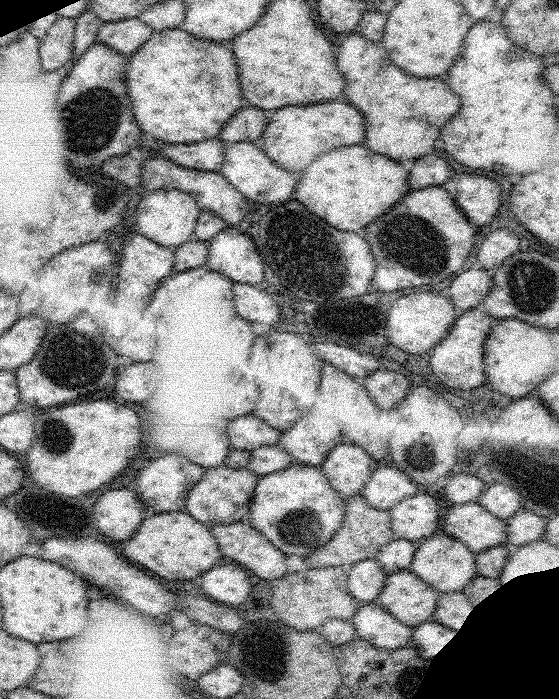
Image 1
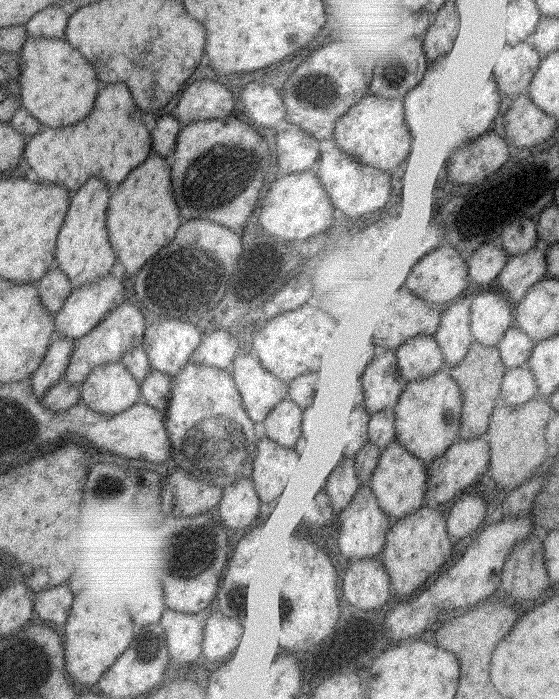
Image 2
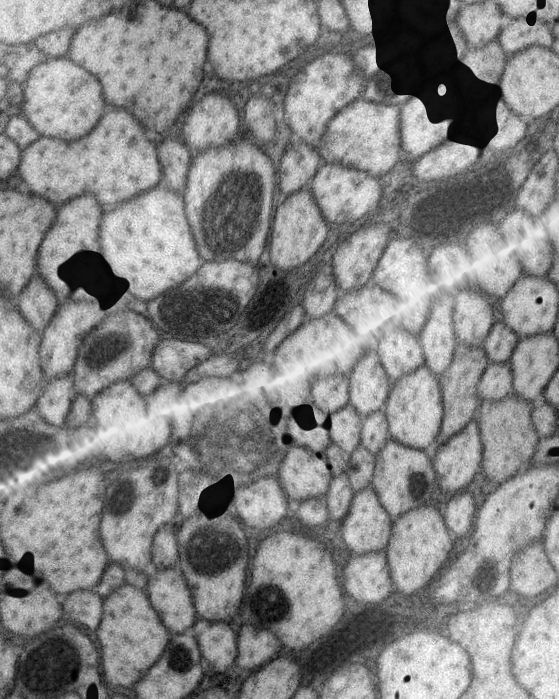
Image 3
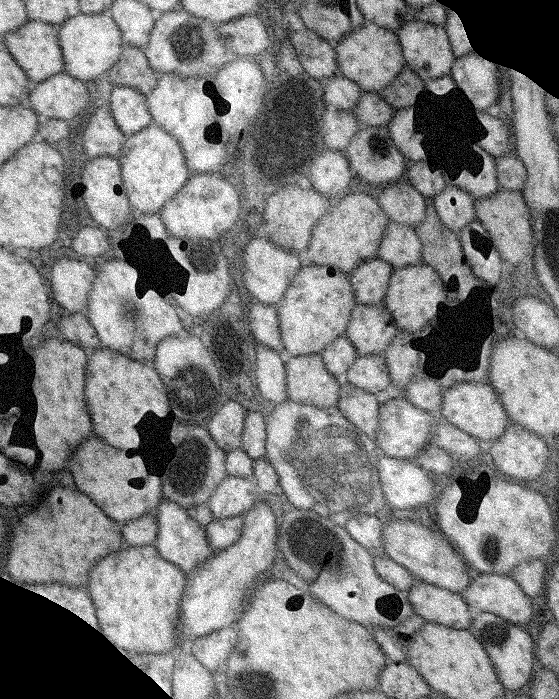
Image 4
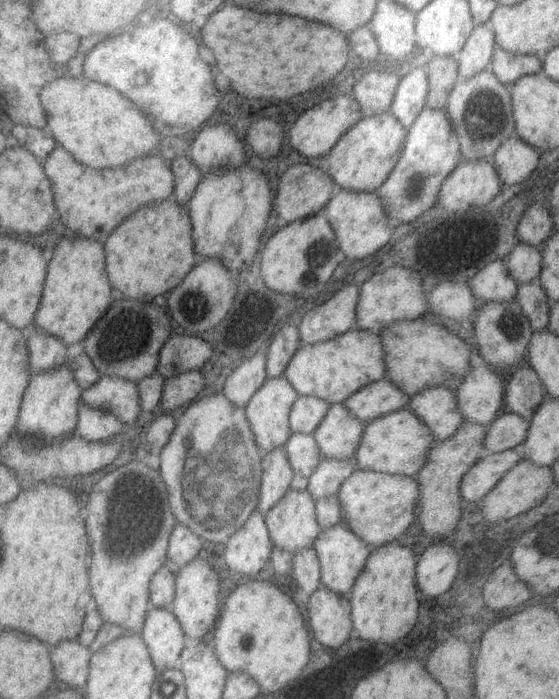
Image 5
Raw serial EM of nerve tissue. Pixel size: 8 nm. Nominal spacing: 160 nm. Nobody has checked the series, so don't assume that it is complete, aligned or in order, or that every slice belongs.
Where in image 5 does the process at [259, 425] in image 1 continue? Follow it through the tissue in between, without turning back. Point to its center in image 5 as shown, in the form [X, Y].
[302, 451]

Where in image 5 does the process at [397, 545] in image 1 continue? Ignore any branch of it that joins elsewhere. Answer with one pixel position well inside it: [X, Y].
[526, 389]

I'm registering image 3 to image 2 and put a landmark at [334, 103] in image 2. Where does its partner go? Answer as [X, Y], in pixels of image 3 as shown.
[329, 108]

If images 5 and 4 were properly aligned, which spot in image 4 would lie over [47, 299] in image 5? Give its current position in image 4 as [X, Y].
[119, 517]

